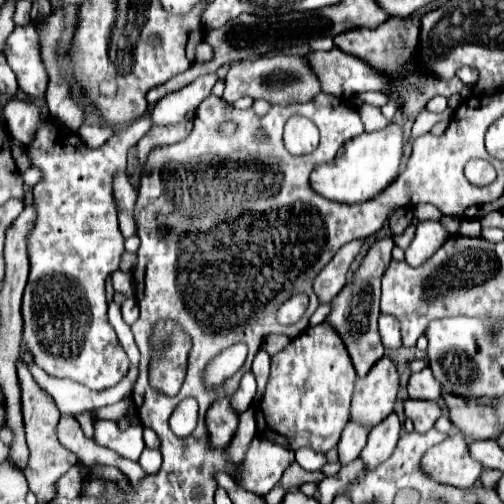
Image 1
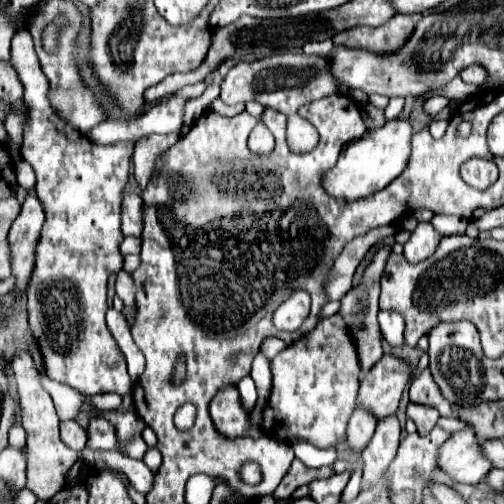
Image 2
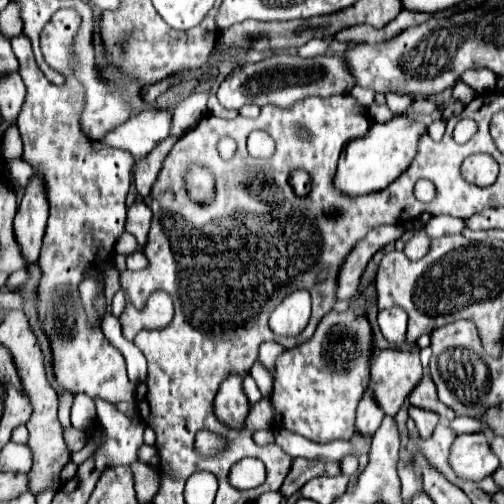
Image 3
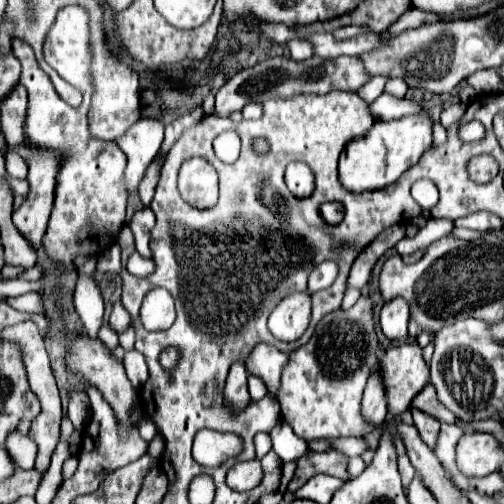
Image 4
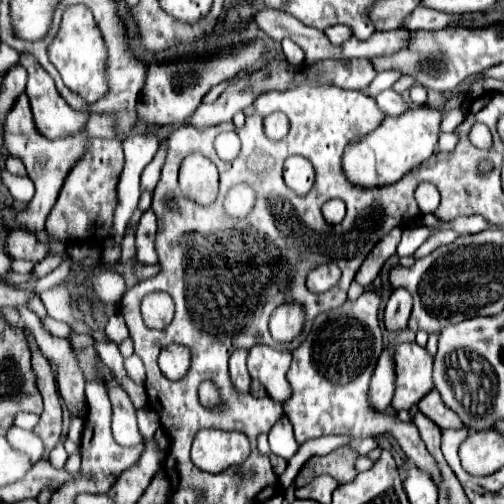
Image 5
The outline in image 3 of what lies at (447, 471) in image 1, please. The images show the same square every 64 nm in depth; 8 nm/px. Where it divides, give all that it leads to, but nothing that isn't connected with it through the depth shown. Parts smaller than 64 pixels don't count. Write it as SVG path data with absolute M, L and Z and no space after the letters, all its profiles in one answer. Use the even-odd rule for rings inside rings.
M482 432L456 436L448 454L448 464L458 478L472 482L490 476L500 466Z

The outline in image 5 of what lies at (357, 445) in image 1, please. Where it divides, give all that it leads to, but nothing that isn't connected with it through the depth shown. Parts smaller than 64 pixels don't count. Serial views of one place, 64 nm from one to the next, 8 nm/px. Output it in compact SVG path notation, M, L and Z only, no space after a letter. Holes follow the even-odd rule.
M384 350L372 374L370 390L368 390L368 402L372 404L372 408L376 408L376 412L384 412L390 406L394 388L396 388L396 376L394 376L392 352Z

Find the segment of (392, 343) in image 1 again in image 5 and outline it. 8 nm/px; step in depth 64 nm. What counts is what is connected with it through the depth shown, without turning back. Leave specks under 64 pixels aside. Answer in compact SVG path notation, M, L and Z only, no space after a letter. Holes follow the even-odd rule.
M394 290L386 308L384 308L384 328L392 334L406 330L408 318L412 310L412 296L408 290Z

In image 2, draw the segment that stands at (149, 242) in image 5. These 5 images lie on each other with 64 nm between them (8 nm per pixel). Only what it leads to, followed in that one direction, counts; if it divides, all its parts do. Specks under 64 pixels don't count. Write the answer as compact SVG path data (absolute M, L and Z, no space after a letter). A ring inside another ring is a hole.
M132 192L122 196L122 234L140 236L142 232L142 198Z

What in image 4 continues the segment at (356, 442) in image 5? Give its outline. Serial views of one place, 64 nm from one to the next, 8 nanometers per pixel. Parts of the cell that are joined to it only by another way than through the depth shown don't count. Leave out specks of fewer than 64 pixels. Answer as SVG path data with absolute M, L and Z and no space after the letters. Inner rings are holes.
M336 438L332 440L330 450L338 450L346 456L360 456L366 450L366 444L360 438Z

